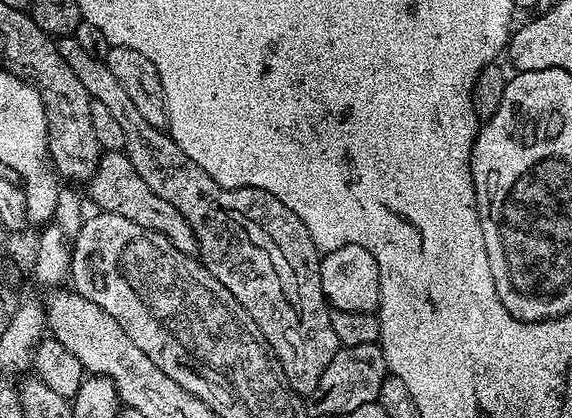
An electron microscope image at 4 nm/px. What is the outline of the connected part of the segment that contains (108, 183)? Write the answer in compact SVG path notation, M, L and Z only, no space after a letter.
M103 152L98 161L98 170L90 177L88 188L90 188L91 199L98 204L97 208L101 212L124 215L124 219L132 219L132 223L140 223L140 227L164 235L164 239L168 239L172 243L172 247L176 247L176 251L191 255L197 254L196 235L192 231L192 227L188 227L188 219L184 219L184 215L180 215L180 211L176 211L176 207L172 207L172 203L160 199L160 195L156 195L150 190L148 183L144 183L144 179L140 179L136 167L132 167L125 152Z

